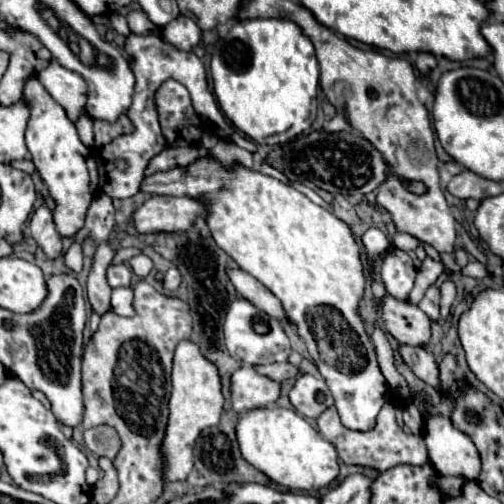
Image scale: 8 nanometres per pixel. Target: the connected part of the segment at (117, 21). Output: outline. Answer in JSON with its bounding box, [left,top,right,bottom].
[109,14,129,36]

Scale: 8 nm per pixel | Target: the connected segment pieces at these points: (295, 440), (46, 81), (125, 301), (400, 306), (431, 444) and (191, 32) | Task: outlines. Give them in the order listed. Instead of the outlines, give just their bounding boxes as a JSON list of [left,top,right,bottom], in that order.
[[237,408,339,490],[37,60,87,122],[111,286,133,316],[381,296,431,348],[427,414,481,480],[161,16,201,52]]

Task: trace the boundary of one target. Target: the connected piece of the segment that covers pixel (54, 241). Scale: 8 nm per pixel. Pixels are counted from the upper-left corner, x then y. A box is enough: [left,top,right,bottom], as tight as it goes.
[29,206,63,260]

